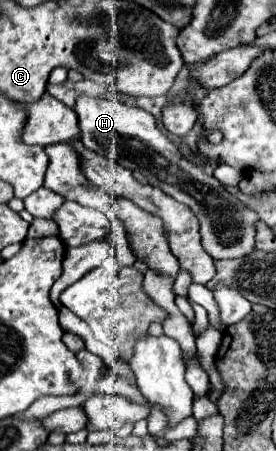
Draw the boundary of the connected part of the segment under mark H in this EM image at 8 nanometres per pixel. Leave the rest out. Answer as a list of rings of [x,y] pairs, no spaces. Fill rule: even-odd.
[[[78,98],[74,110],[78,114],[82,130],[80,142],[84,148],[122,164],[128,170],[142,172],[152,186],[158,186],[164,194],[186,204],[196,214],[200,222],[202,246],[214,260],[242,258],[254,252],[258,212],[246,208],[232,192],[226,190],[226,186],[184,156],[156,126],[150,112],[110,98]]]

